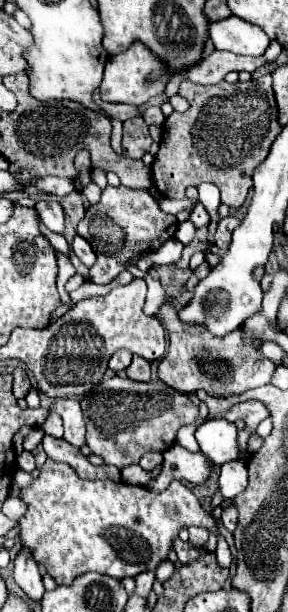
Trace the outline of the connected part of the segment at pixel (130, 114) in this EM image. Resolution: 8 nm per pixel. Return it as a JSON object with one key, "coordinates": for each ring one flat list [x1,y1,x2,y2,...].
{"coordinates":[[98,92,94,94,94,100,110,114,110,116,114,116,114,118,118,118,118,120,130,120,130,118,136,118,136,116,142,116,142,112,136,108,136,106,128,106,128,104,106,104,106,102,102,102,100,100,100,96,98,96]]}

